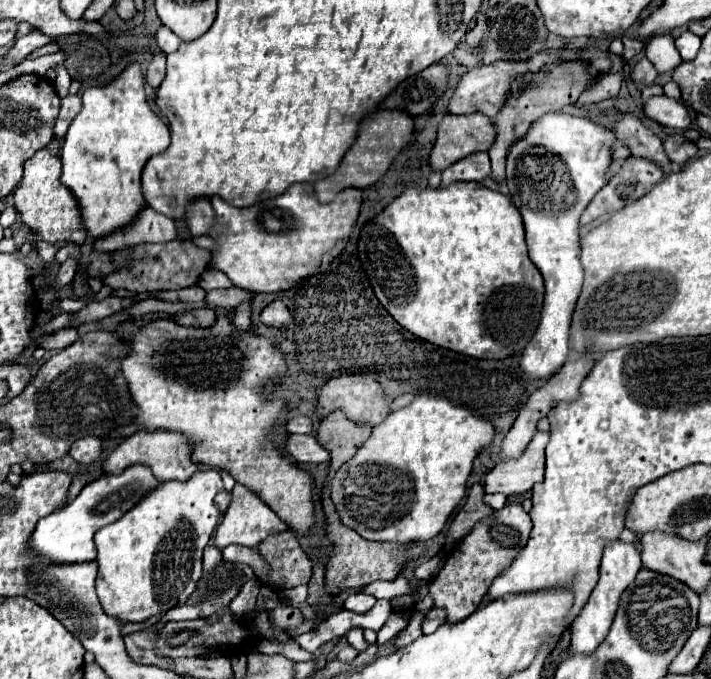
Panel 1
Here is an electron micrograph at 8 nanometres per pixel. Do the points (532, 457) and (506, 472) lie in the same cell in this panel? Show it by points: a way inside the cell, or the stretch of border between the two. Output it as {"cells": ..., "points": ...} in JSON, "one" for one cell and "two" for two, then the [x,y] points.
{"cells":"one","points":[[520,467]]}

